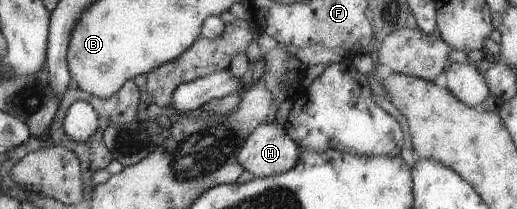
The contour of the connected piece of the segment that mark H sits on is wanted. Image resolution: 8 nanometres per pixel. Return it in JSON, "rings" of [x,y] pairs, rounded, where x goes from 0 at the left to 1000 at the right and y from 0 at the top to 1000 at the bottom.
{"rings":[[[515,584],[487,622],[464,718],[462,775],[472,818],[511,852],[569,804],[582,732],[578,689],[555,641],[549,603]]]}

